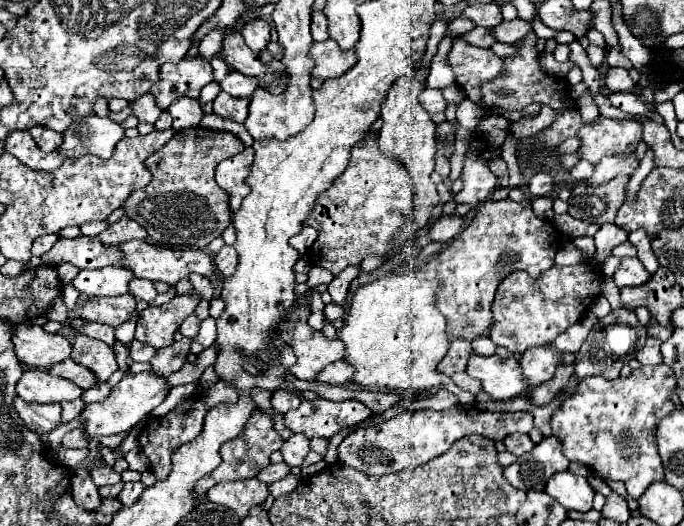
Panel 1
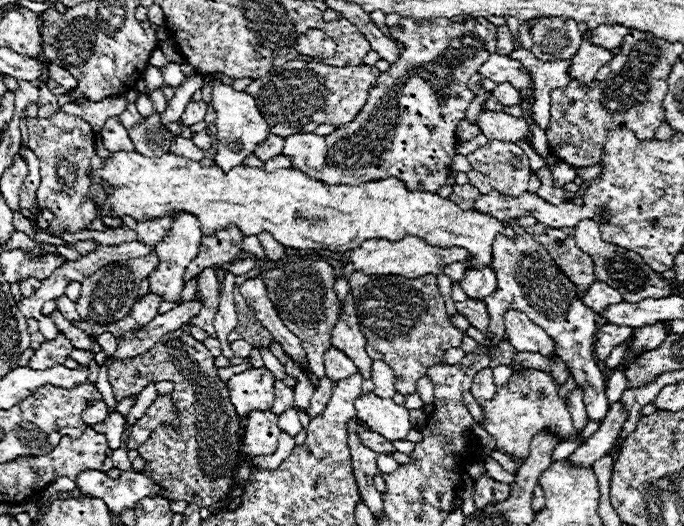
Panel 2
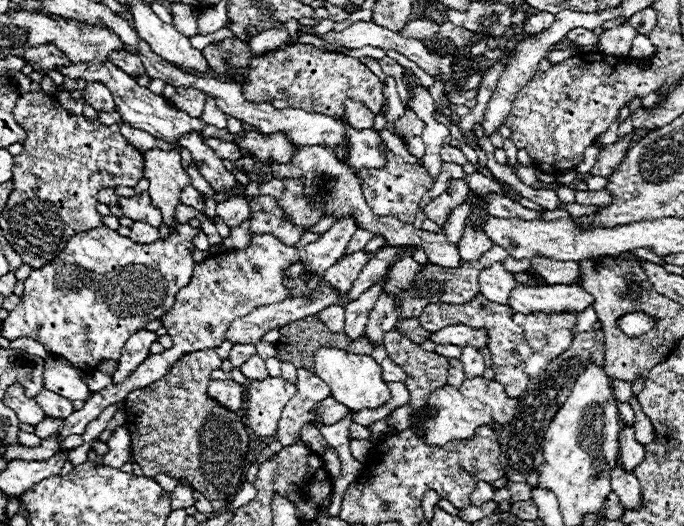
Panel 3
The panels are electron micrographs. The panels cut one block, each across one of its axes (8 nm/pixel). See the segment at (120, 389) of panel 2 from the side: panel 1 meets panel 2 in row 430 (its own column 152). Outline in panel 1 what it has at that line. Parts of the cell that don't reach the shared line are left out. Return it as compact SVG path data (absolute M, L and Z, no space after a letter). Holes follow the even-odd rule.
M202 126L176 132L170 142L148 156L144 164L152 172L152 180L148 186L132 192L122 210L148 232L154 244L204 250L232 224L228 192L216 184L214 168L224 158L236 156L242 150L244 144L230 132L216 132Z

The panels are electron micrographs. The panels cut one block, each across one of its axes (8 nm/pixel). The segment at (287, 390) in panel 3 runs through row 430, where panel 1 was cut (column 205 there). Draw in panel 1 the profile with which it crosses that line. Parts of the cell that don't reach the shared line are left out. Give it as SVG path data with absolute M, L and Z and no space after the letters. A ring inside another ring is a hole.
M76 236L76 238L58 238L58 242L42 256L42 264L58 266L62 262L70 262L80 270L90 268L104 268L104 266L124 266L128 268L136 278L144 280L162 280L170 286L174 286L180 278L188 276L190 272L198 272L202 276L212 276L212 258L202 250L170 250L164 246L148 244L144 240L128 240L118 246L104 246L98 236Z

